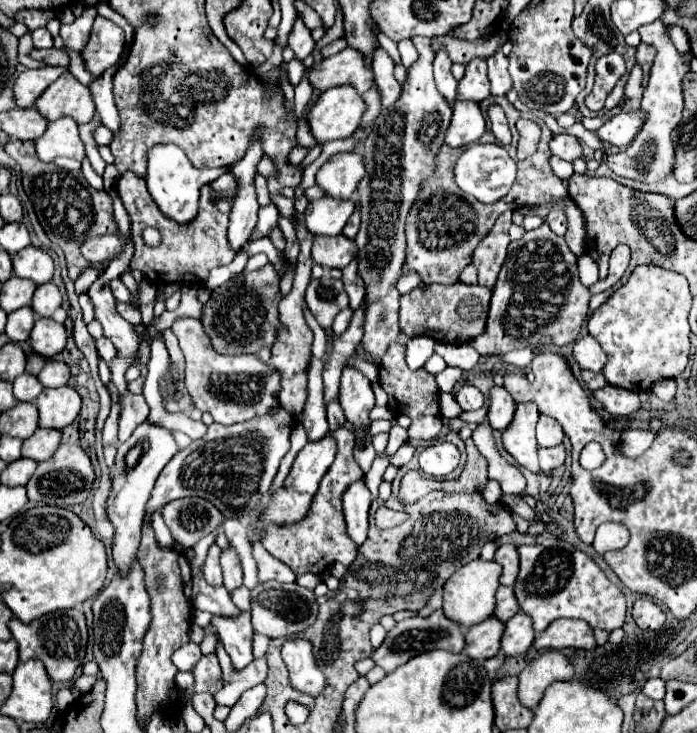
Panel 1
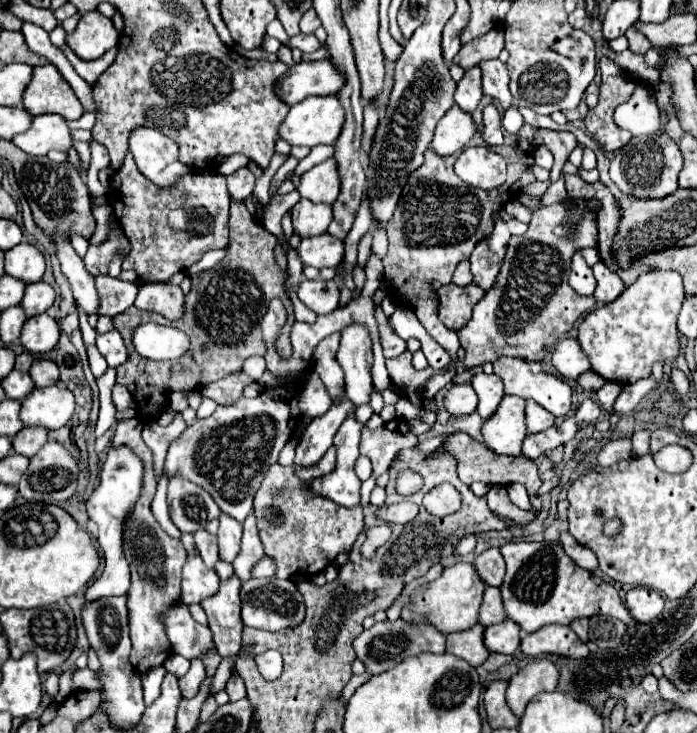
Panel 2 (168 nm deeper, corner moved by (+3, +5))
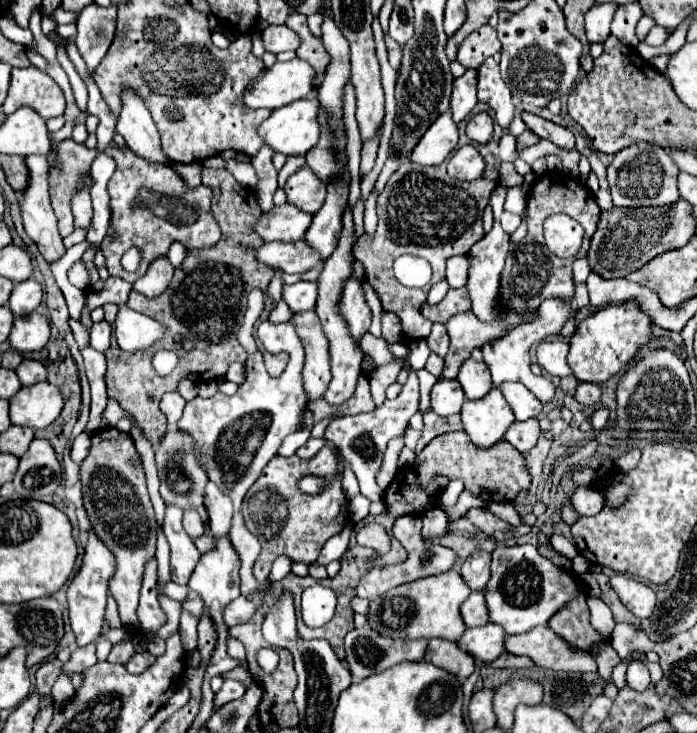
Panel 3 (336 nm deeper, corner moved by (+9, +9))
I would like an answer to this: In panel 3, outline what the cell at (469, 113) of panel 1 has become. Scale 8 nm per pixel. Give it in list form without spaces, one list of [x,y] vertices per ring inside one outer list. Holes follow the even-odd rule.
[[[444,112],[420,138],[418,146],[412,150],[410,160],[418,164],[440,164],[458,144],[458,128],[450,112]]]

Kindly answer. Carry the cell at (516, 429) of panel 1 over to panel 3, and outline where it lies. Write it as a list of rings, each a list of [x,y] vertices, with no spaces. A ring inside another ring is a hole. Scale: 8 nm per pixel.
[[[490,390],[482,400],[466,400],[460,416],[466,434],[480,448],[498,444],[514,422],[514,412],[500,390]]]

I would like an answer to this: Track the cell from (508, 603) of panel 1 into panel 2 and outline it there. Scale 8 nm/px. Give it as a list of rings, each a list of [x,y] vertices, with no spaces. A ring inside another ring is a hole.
[[[488,586],[484,590],[484,600],[482,600],[482,606],[480,606],[478,624],[482,624],[486,628],[486,626],[492,626],[492,624],[498,624],[498,622],[504,622],[504,620],[506,620],[506,614],[504,614],[504,608],[502,608],[500,590]]]

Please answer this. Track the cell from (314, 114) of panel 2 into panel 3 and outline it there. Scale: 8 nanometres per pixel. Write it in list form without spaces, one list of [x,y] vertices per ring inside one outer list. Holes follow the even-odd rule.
[[[302,98],[302,100],[294,100],[288,106],[282,106],[278,110],[274,110],[270,114],[268,120],[264,120],[258,128],[258,134],[262,136],[262,140],[274,150],[274,152],[282,152],[286,156],[290,154],[300,154],[304,156],[310,148],[316,146],[316,142],[320,140],[320,122],[318,122],[318,108],[320,102],[318,98]]]

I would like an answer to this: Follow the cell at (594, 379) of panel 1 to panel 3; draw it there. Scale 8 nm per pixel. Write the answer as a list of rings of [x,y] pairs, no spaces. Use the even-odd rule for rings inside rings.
[[[578,382],[578,390],[576,390],[576,400],[584,406],[592,406],[596,404],[600,398],[600,386],[594,382]]]

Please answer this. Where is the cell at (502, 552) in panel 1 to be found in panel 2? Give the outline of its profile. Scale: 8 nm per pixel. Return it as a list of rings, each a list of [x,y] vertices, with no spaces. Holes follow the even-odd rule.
[[[490,548],[480,556],[476,556],[474,568],[486,586],[500,586],[506,572],[506,564],[500,554],[500,548]]]

